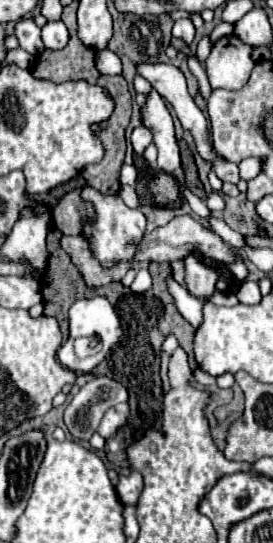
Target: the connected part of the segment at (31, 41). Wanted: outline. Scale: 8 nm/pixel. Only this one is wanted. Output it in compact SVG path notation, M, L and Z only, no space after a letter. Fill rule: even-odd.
M22 18L16 22L16 38L20 40L20 48L30 52L32 56L38 56L38 52L44 50L44 44L40 40L40 28L34 24L32 18Z

